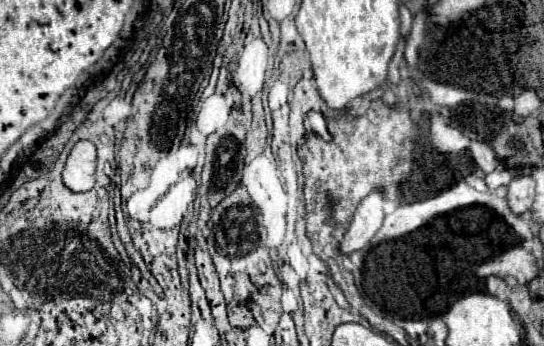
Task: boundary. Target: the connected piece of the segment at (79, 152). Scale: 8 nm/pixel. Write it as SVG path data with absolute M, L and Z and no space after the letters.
M91 141L73 145L63 169L63 183L75 193L85 193L95 185L95 145Z

